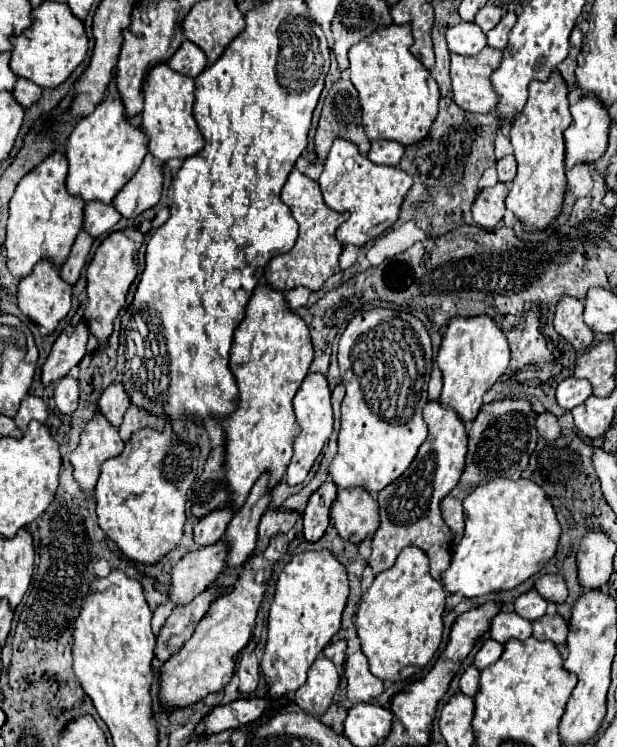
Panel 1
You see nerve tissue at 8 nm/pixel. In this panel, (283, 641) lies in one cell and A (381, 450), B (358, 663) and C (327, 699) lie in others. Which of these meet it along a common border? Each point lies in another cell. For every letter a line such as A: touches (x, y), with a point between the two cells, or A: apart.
A: apart
B: apart
C: touches (307, 673)

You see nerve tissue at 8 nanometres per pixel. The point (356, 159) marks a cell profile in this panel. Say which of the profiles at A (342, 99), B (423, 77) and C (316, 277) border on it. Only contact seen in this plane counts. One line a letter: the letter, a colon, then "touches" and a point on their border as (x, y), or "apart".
A: touches (349, 140)
B: touches (380, 164)
C: touches (333, 210)

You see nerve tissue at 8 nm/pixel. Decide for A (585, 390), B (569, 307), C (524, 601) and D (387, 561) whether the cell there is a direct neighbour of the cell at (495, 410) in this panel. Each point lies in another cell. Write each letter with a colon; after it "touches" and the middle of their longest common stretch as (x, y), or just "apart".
A: apart
B: apart
C: apart
D: touches (451, 491)

